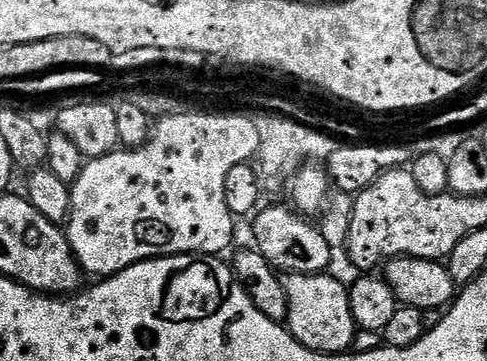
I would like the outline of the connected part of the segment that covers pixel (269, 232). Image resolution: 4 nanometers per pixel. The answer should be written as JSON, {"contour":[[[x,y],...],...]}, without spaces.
{"contour":[[[289,207],[262,208],[253,223],[253,241],[255,248],[271,268],[282,274],[317,274],[326,272],[331,266],[332,247],[323,237],[320,228],[311,225],[304,216]]]}

